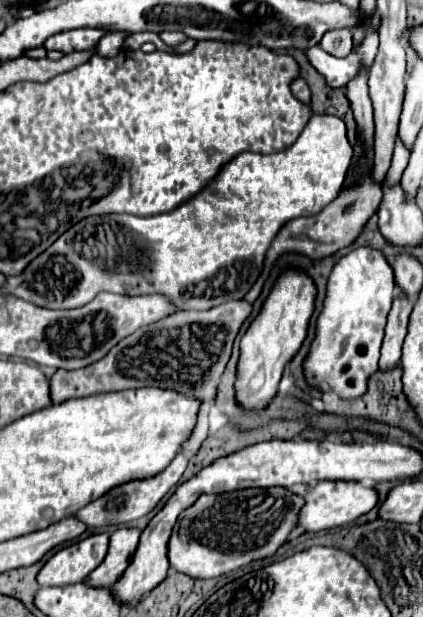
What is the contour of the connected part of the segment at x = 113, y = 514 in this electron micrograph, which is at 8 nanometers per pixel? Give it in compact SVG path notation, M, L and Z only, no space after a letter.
M178 453L176 459L168 465L168 469L164 469L160 475L154 475L152 479L144 479L144 481L136 481L136 483L128 483L128 485L120 485L120 487L114 487L112 491L108 491L108 495L88 503L86 507L82 507L74 517L80 519L88 529L94 529L94 527L108 527L108 525L122 525L122 523L128 523L128 521L134 521L134 519L140 519L144 517L146 513L150 513L158 501L172 489L178 485L184 469L188 465L188 459Z

